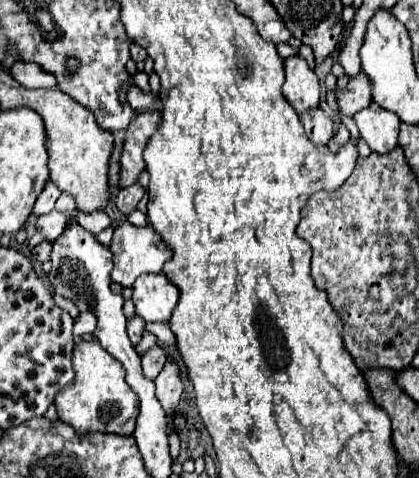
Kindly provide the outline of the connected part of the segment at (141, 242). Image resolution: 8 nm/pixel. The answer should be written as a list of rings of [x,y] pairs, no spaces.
[[[122,220],[114,228],[114,236],[112,236],[108,250],[112,252],[112,262],[114,262],[114,270],[112,270],[110,278],[112,278],[112,282],[122,284],[124,288],[130,288],[134,284],[134,280],[144,272],[152,272],[152,274],[162,272],[164,262],[168,262],[168,258],[172,258],[172,250],[168,250],[168,246],[160,238],[160,234],[156,234],[156,230],[150,224],[134,226],[128,220]]]

